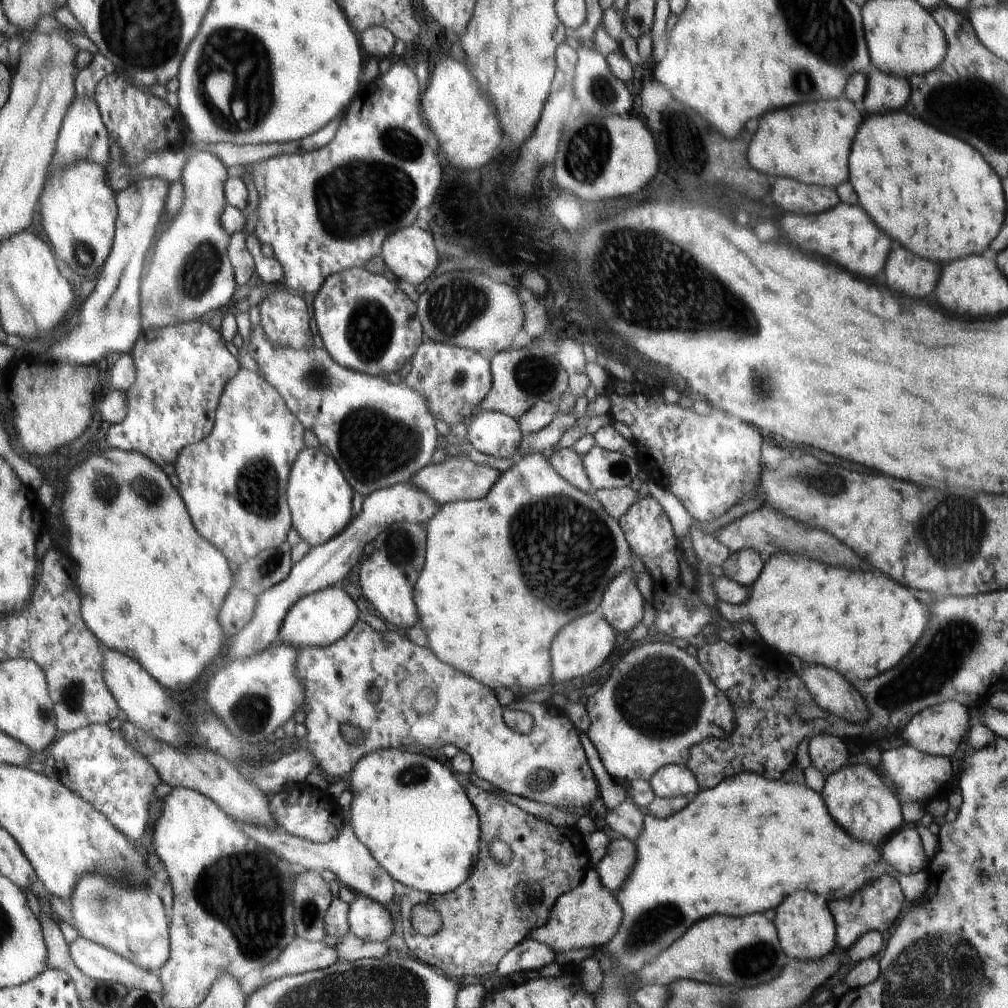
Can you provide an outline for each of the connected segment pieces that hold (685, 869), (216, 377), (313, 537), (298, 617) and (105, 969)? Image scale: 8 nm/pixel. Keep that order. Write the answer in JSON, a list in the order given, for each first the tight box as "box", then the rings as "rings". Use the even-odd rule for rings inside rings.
[{"box":[604,772,888,973],"rings":[[[741,772],[732,778],[726,778],[720,783],[718,786],[711,789],[700,790],[698,794],[696,794],[693,798],[690,799],[690,802],[685,806],[684,809],[679,810],[676,814],[666,818],[660,818],[652,816],[649,812],[645,811],[645,815],[643,818],[643,829],[638,837],[638,840],[634,843],[636,844],[636,852],[635,852],[635,861],[630,869],[630,872],[627,874],[626,880],[624,880],[623,885],[617,890],[615,893],[615,899],[619,901],[620,908],[623,909],[623,920],[622,923],[619,924],[619,930],[616,931],[614,936],[614,940],[610,939],[608,942],[608,948],[604,948],[604,952],[608,952],[610,954],[613,963],[617,963],[621,967],[624,967],[630,973],[637,973],[644,965],[651,963],[654,959],[658,958],[660,954],[667,950],[668,947],[671,946],[672,943],[675,942],[676,939],[680,939],[692,926],[699,922],[700,919],[706,919],[710,915],[728,915],[733,917],[743,917],[746,915],[751,915],[752,912],[764,913],[766,910],[775,911],[775,920],[776,920],[776,908],[780,908],[780,904],[784,904],[784,900],[788,900],[789,896],[796,896],[796,892],[804,892],[804,890],[808,890],[808,892],[816,892],[816,894],[820,894],[820,896],[824,896],[826,898],[826,902],[830,902],[832,899],[839,899],[840,897],[847,897],[851,895],[854,891],[859,891],[859,888],[864,885],[867,885],[872,879],[878,878],[878,876],[886,873],[888,866],[883,859],[883,856],[880,853],[880,847],[875,847],[874,845],[863,843],[862,841],[857,841],[855,838],[851,837],[845,830],[838,824],[835,818],[830,814],[828,814],[830,810],[824,806],[823,797],[821,797],[817,792],[814,792],[809,787],[806,787],[798,784],[798,783],[786,783],[783,780],[770,780],[765,776],[762,776],[758,773],[749,773],[749,772]]]},{"box":[107,319,241,468],"rings":[[[199,319],[176,326],[144,330],[132,354],[139,368],[139,379],[127,392],[131,406],[128,416],[119,425],[112,424],[109,428],[107,445],[143,452],[162,468],[166,464],[176,464],[180,453],[186,447],[202,442],[215,431],[217,412],[224,391],[241,367],[240,355],[236,355],[232,345],[221,332]]]},{"box":[287,446,354,548],"rings":[[[320,446],[303,449],[304,452],[299,452],[300,460],[295,460],[296,468],[291,468],[292,480],[288,479],[287,503],[292,504],[291,520],[296,520],[294,530],[301,540],[306,540],[313,548],[339,535],[354,518],[354,492],[335,457],[324,454]]]},{"box":[279,587,358,650],"rings":[[[328,587],[303,596],[292,606],[283,620],[282,630],[279,632],[280,640],[298,650],[310,646],[330,647],[332,643],[338,643],[348,634],[357,623],[356,618],[358,610],[352,598],[340,587]]]},{"box":[70,935,165,993],"rings":[[[79,935],[70,943],[70,948],[79,969],[96,980],[113,980],[129,986],[131,990],[139,988],[165,993],[158,972],[146,970],[104,945]]]}]

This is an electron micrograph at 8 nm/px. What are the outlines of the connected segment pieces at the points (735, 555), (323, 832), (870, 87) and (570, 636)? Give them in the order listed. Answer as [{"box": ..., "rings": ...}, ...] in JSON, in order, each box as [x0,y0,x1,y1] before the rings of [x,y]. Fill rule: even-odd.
[{"box":[721,549,765,589],"rings":[[[744,549],[731,551],[721,566],[726,578],[748,589],[759,578],[765,564],[762,564],[760,555],[755,550]]]},{"box":[269,784,345,843],"rings":[[[296,784],[288,791],[280,791],[269,798],[272,818],[275,818],[278,828],[294,835],[312,841],[313,843],[327,843],[334,840],[343,830],[345,818],[341,808],[330,798],[328,791],[323,788],[304,784]]]},{"box":[863,69,911,115],"rings":[[[874,69],[867,76],[867,89],[863,100],[865,114],[882,115],[900,110],[910,100],[911,85],[908,78]]]},{"box":[551,611,617,682],"rings":[[[599,611],[571,620],[568,628],[564,628],[564,632],[555,637],[556,644],[551,644],[551,667],[552,672],[556,672],[556,676],[552,676],[553,682],[571,681],[576,676],[586,677],[586,674],[606,662],[617,642],[614,627]]]}]

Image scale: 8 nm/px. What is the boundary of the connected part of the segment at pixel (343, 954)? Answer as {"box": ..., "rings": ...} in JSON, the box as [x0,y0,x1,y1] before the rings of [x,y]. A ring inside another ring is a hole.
{"box":[333,931,390,962],"rings":[[[350,931],[333,948],[340,961],[350,962],[357,961],[358,959],[381,959],[390,953],[390,951],[387,951],[388,946],[385,942],[365,941]]]}

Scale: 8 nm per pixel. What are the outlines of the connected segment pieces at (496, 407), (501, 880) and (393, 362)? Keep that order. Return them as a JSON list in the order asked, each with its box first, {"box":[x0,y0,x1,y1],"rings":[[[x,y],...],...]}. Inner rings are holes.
[{"box":[482,347,568,420],"rings":[[[522,347],[508,352],[492,354],[494,382],[490,394],[483,400],[482,411],[498,411],[514,420],[519,420],[539,400],[558,402],[568,386],[568,375],[554,354],[540,348]]]},{"box":[400,785,590,978],"rings":[[[473,785],[468,786],[468,796],[472,796],[472,804],[480,808],[479,823],[484,824],[484,840],[479,842],[480,850],[484,848],[484,852],[479,852],[480,864],[475,864],[476,872],[472,871],[464,883],[448,894],[433,895],[409,887],[400,898],[402,936],[407,947],[418,959],[439,968],[447,977],[452,978],[486,974],[495,976],[497,964],[502,957],[523,940],[530,939],[528,936],[532,929],[543,927],[551,916],[551,908],[555,906],[556,900],[582,882],[590,858],[584,837],[578,829],[542,822],[542,819],[538,820],[518,806],[498,798],[492,791],[484,791]],[[494,839],[503,840],[512,849],[512,860],[508,864],[496,863],[490,856],[488,843]],[[416,904],[429,904],[440,913],[442,928],[435,935],[425,937],[414,930],[411,925],[411,910]]]},{"box":[314,267,422,376],"rings":[[[352,267],[336,273],[324,282],[322,290],[315,296],[314,320],[326,349],[338,364],[356,372],[370,376],[392,374],[401,370],[406,360],[418,350],[422,342],[422,326],[416,314],[416,305],[394,282],[386,280],[384,275],[370,274],[364,267]]]}]

